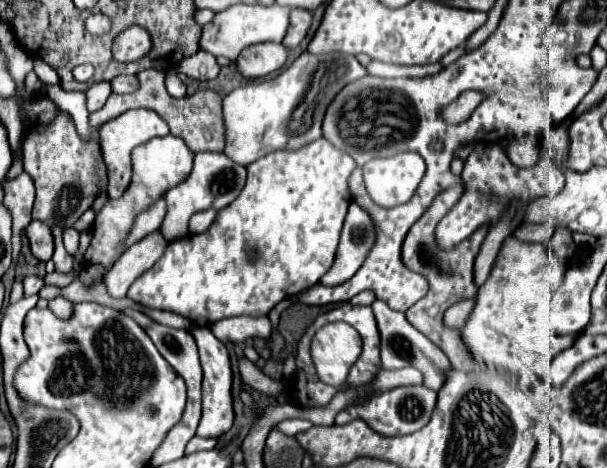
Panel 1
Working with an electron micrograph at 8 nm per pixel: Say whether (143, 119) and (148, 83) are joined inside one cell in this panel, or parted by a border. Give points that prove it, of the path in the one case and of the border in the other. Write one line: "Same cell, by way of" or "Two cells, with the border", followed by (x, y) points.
Two cells, with the border (116, 118), (129, 110), (146, 108), (154, 110), (159, 116), (162, 116), (170, 128)

